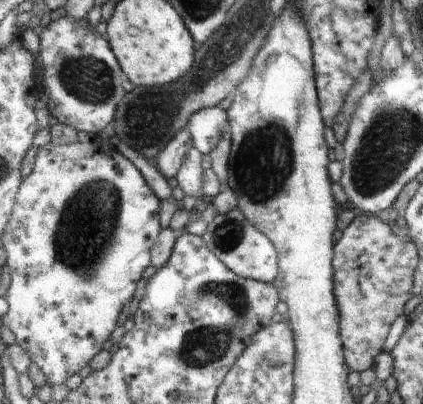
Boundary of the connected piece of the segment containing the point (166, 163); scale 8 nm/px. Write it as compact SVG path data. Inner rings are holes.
M188 128L182 129L158 157L157 167L162 171L162 174L166 175L168 180L179 177L180 170L182 170L188 154L194 146L191 131Z

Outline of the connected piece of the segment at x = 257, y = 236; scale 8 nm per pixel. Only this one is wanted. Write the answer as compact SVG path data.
M234 208L232 212L219 213L216 218L208 224L206 233L203 235L224 264L229 265L238 276L246 279L254 279L265 283L272 283L280 274L279 255L273 241L256 228L249 219Z

